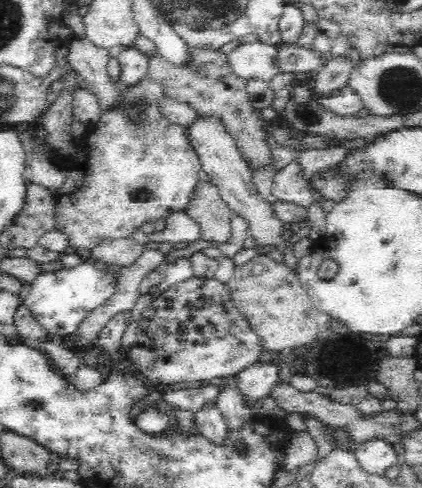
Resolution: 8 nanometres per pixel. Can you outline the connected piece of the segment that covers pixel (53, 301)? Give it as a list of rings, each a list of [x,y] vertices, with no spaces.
[[[82,255],[82,261],[73,269],[63,266],[57,271],[41,271],[33,277],[29,296],[29,307],[33,320],[44,328],[49,337],[71,336],[94,309],[104,303],[118,290],[119,276],[123,265],[111,264]]]

